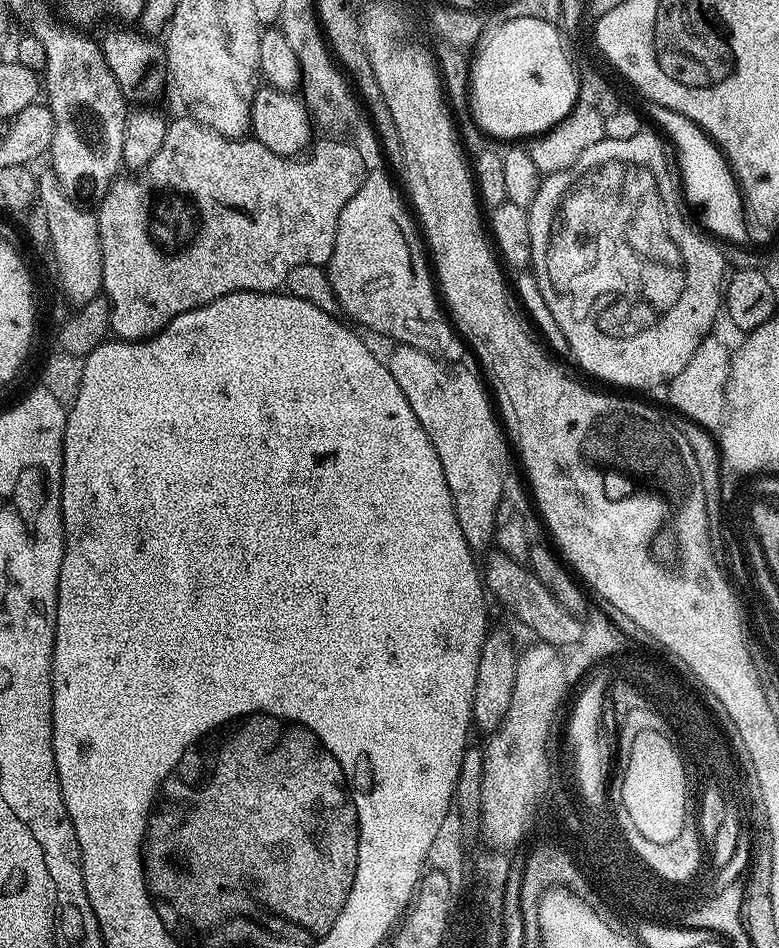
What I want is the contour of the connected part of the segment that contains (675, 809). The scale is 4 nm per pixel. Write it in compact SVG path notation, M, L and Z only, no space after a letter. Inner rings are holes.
M644 730L634 738L631 751L624 760L624 776L620 780L622 812L630 815L646 839L670 843L678 837L683 822L690 816L688 785L690 779L682 771L682 758L669 738L654 730Z

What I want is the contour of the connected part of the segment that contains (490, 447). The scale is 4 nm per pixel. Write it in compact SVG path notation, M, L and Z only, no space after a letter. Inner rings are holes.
M409 344L393 348L396 349L386 356L388 369L390 374L394 374L394 382L398 382L402 394L406 394L406 402L410 402L414 418L418 418L434 450L438 450L438 462L442 462L442 474L446 474L446 482L450 486L458 526L462 526L462 534L467 534L467 540L472 540L472 544L484 544L484 540L488 540L488 532L492 532L495 526L492 508L496 508L496 496L500 496L500 476L504 476L510 459L510 444L490 399L489 389L479 375L476 377L470 369L463 368L463 363L449 362Z

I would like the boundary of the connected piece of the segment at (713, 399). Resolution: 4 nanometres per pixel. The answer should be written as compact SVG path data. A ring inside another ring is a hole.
M709 338L701 342L698 350L694 350L694 358L686 362L682 374L678 374L674 380L669 380L666 385L668 400L676 404L683 419L693 420L709 430L719 429L723 425L728 410L726 390L731 365L730 348L727 348L722 341Z

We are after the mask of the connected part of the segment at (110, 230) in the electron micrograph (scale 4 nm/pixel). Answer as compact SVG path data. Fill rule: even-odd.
M181 115L181 120L172 120L166 130L166 138L162 142L162 150L158 150L158 154L154 154L154 158L150 158L147 166L139 169L135 174L120 174L113 180L112 185L108 187L107 194L102 198L104 204L104 216L102 212L102 223L100 225L100 245L102 246L102 254L104 255L104 286L103 295L111 301L111 331L115 333L121 340L149 340L156 333L162 331L174 318L178 318L178 314L186 314L195 308L201 308L203 304L214 302L218 298L222 298L226 294L234 294L235 292L274 292L283 285L286 274L290 274L290 270L294 270L294 266L302 266L303 264L319 264L327 265L328 260L332 256L334 250L334 238L338 230L338 218L342 214L342 206L346 206L346 202L350 202L350 198L354 198L354 194L358 194L358 190L362 186L366 175L366 167L364 168L364 156L358 149L352 145L352 142L344 140L333 140L320 138L315 141L303 154L298 156L279 156L274 154L266 146L262 146L262 142L258 142L255 138L233 138L223 136L214 130L210 130L204 124L199 124L191 116Z

